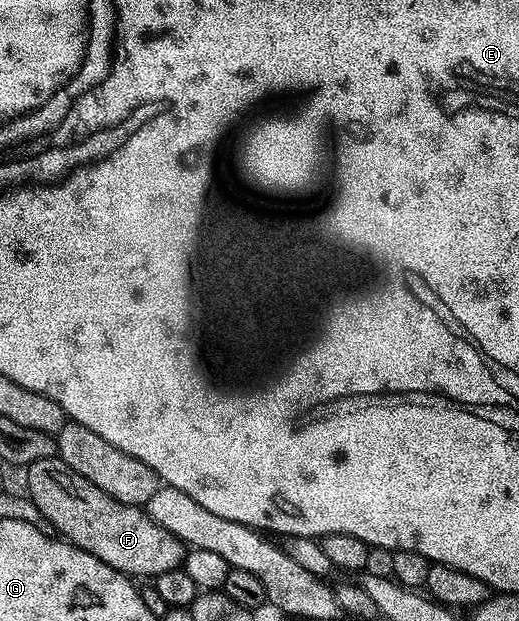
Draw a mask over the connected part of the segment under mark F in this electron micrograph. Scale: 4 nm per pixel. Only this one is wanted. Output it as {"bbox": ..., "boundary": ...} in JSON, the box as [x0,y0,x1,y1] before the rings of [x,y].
{"bbox":[24,457,187,579],"boundary":[[[60,457],[51,459],[39,459],[39,463],[31,463],[24,470],[27,496],[30,501],[39,507],[42,516],[58,528],[60,536],[77,545],[83,551],[95,555],[103,563],[107,563],[112,569],[117,569],[130,579],[137,577],[149,577],[156,579],[163,575],[163,571],[182,568],[187,552],[187,547],[169,531],[163,531],[159,523],[151,520],[148,512],[139,505],[124,505],[119,499],[111,499],[107,491],[99,491],[95,483],[87,483],[83,475],[75,475],[67,463],[63,463]]]}

